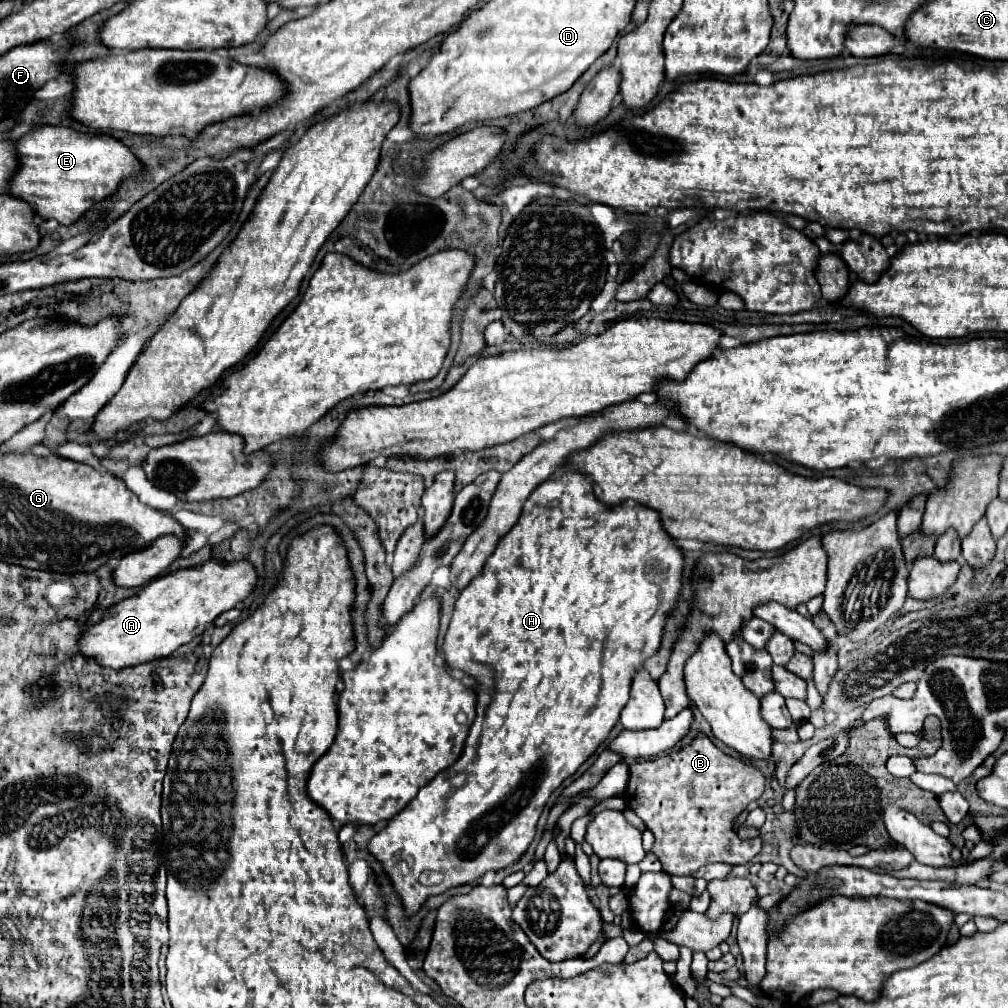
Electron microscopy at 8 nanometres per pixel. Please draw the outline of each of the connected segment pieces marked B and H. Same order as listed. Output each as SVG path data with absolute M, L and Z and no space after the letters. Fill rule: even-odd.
M699 733L687 747L657 759L633 763L625 803L655 835L653 853L671 875L691 875L709 863L745 865L761 851L761 837L741 839L733 821L765 791L761 769L743 759L725 755L711 739Z
M559 469L551 479L541 483L531 497L525 501L525 507L521 511L519 521L513 525L513 529L499 541L495 553L487 559L483 573L471 581L467 589L461 591L455 603L455 611L443 641L443 657L447 667L451 669L467 669L467 663L477 661L483 665L489 665L495 675L495 693L485 709L483 717L475 717L469 737L465 741L465 751L461 757L449 767L447 771L441 771L427 787L419 789L417 797L399 813L395 815L383 831L379 831L367 845L369 853L383 865L383 871L387 873L395 893L401 899L401 905L405 909L405 915L415 915L429 897L441 895L451 887L459 885L473 885L479 877L483 877L487 871L501 871L521 859L523 853L527 853L535 831L537 821L551 797L551 793L597 751L597 747L609 737L609 731L619 721L619 713L625 707L629 699L629 687L633 673L643 667L645 659L657 653L661 645L663 625L667 613L673 609L677 595L681 591L681 571L683 571L683 555L679 547L671 541L671 537L663 531L659 515L653 509L647 509L643 505L637 505L635 501L625 501L619 507L607 507L601 501L595 499L591 479L589 475L583 475L573 469ZM423 871L439 871L445 875L441 885L421 885L419 875Z

